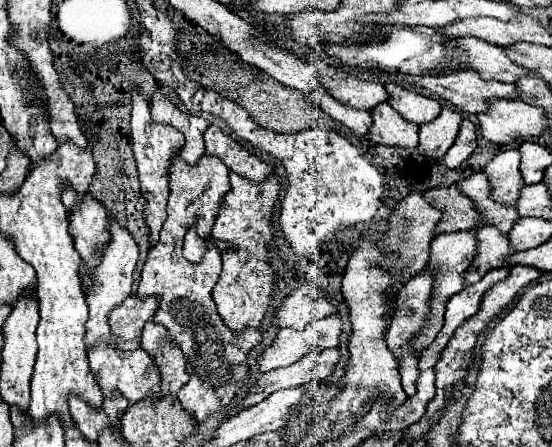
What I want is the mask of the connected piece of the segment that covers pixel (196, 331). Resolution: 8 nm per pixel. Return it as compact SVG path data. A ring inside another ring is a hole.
M181 148L175 152L175 162L171 164L171 196L167 204L167 220L161 230L159 242L151 248L147 262L143 266L141 282L137 288L139 298L157 298L159 308L153 318L155 324L161 324L175 346L181 348L187 360L189 382L179 392L179 402L185 406L187 414L201 426L209 416L217 416L231 408L237 400L237 394L249 384L249 356L251 350L261 344L261 334L243 334L235 336L223 322L217 312L217 306L211 298L213 276L221 272L221 256L213 250L213 260L203 260L199 264L191 264L181 256L183 236L199 218L199 234L207 238L211 234L213 220L221 206L223 194L229 190L227 166L219 162L219 158L211 158L211 154L203 154L199 158L199 166L187 166L183 158L179 158ZM159 276L173 276L159 286Z

